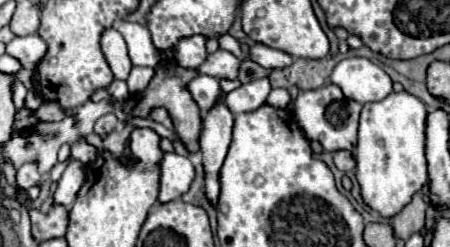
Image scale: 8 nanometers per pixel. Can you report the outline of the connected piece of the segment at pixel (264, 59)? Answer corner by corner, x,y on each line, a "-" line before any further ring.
255,43
251,49
249,49
249,57
259,63
261,67
271,67
271,63
275,63
275,67
289,67
293,63
291,55
279,51
279,49
273,49
273,47
267,47
263,43

